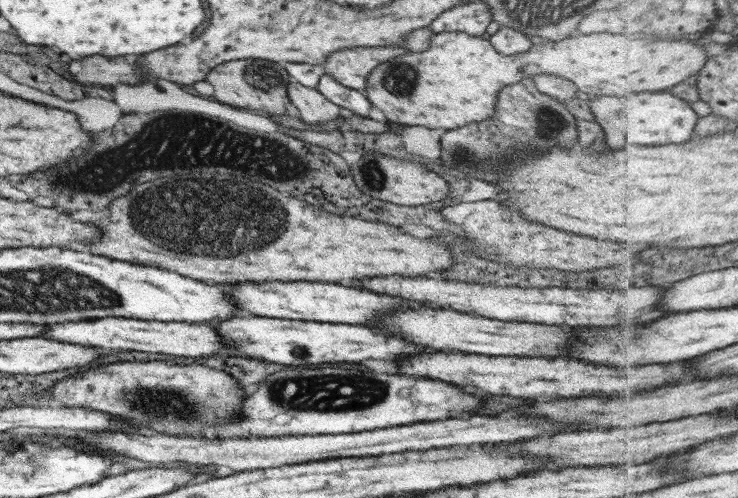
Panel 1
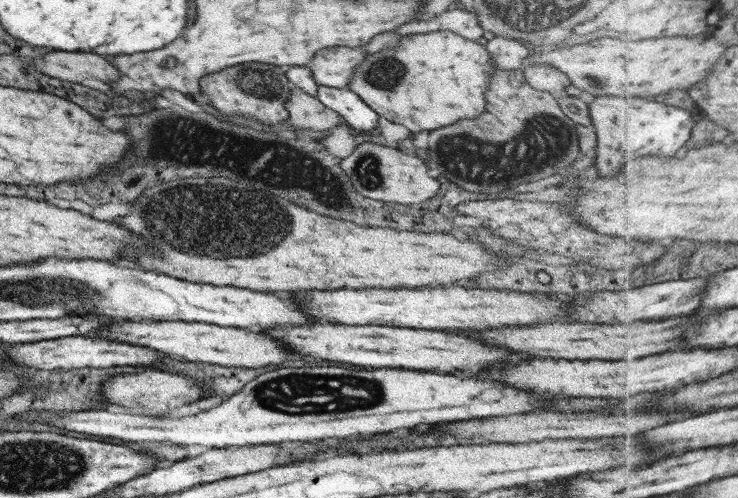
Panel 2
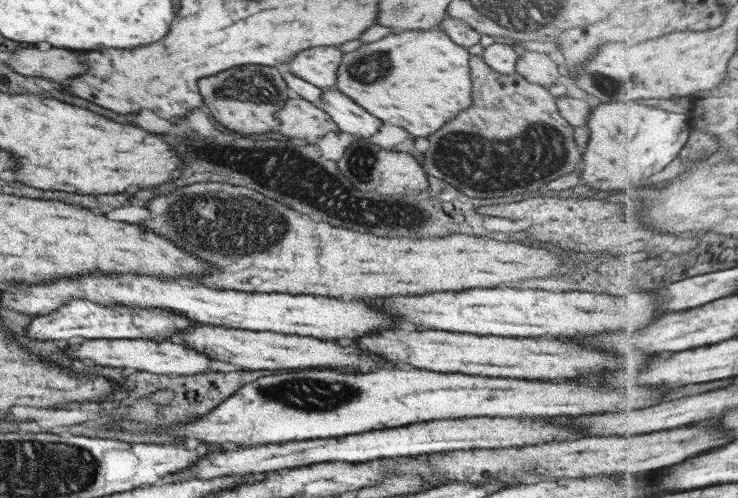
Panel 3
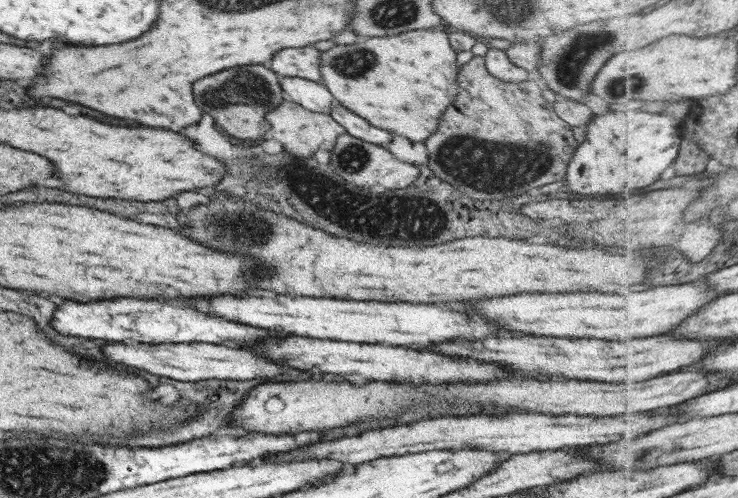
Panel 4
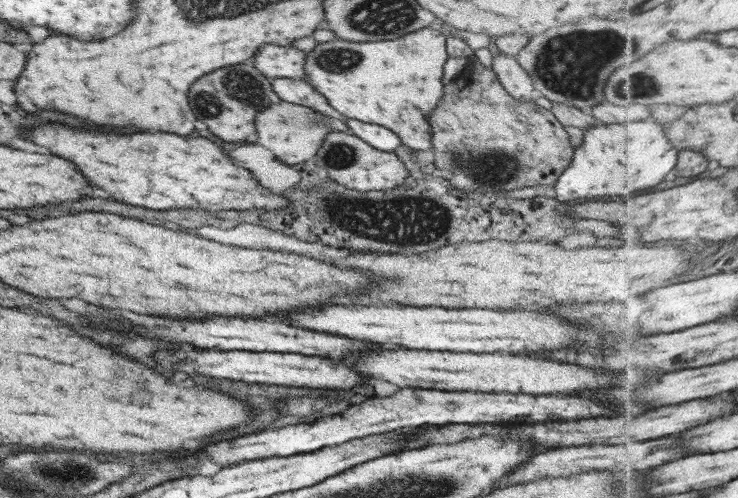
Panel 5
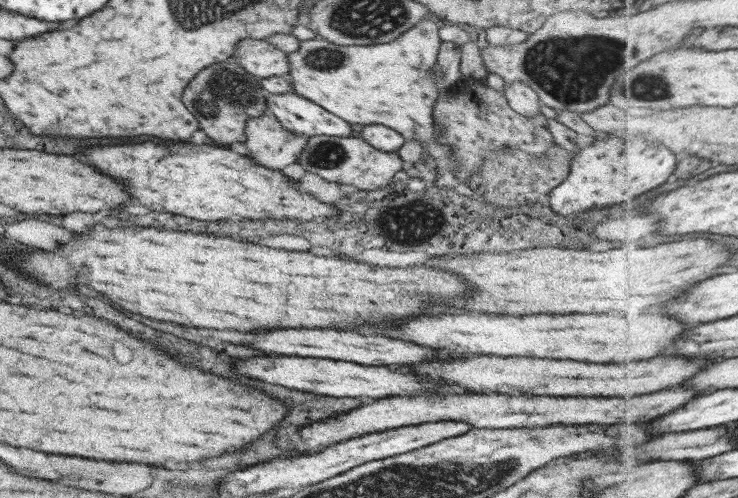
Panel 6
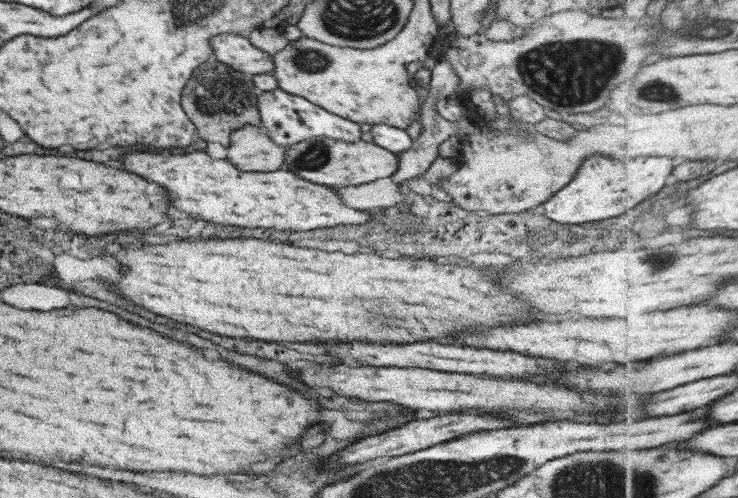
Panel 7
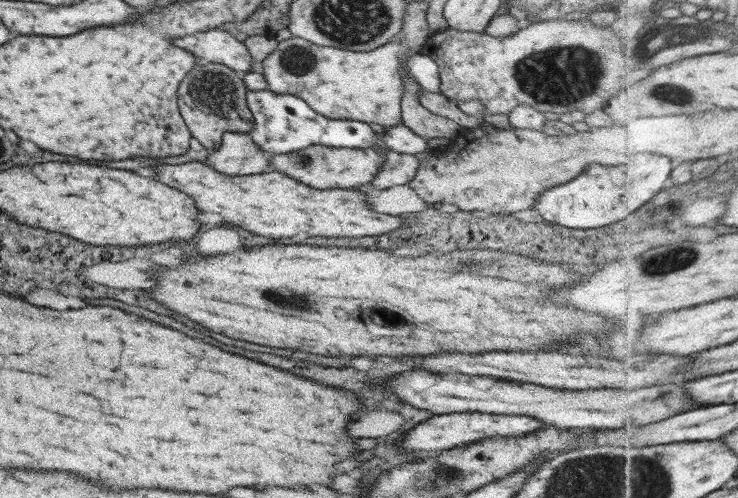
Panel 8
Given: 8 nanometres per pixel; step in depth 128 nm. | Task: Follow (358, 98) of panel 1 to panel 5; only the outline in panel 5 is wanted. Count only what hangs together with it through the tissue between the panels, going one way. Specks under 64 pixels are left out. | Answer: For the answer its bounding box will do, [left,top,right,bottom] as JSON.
[345,118,401,152]

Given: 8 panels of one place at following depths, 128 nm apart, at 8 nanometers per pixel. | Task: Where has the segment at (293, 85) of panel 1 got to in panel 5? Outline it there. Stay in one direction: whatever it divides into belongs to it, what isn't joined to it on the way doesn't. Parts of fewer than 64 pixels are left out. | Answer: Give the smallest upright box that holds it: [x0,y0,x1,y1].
[252,100,352,164]

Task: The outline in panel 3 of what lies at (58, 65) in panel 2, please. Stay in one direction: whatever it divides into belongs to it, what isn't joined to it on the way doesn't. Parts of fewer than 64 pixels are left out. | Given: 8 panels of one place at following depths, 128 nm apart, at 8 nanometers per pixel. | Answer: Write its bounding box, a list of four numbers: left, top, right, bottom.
[5,48,86,84]

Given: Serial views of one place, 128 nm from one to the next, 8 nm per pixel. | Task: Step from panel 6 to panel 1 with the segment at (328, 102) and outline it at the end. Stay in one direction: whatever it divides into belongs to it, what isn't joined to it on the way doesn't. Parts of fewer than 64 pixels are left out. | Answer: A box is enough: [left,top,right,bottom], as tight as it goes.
[364,32,709,130]

